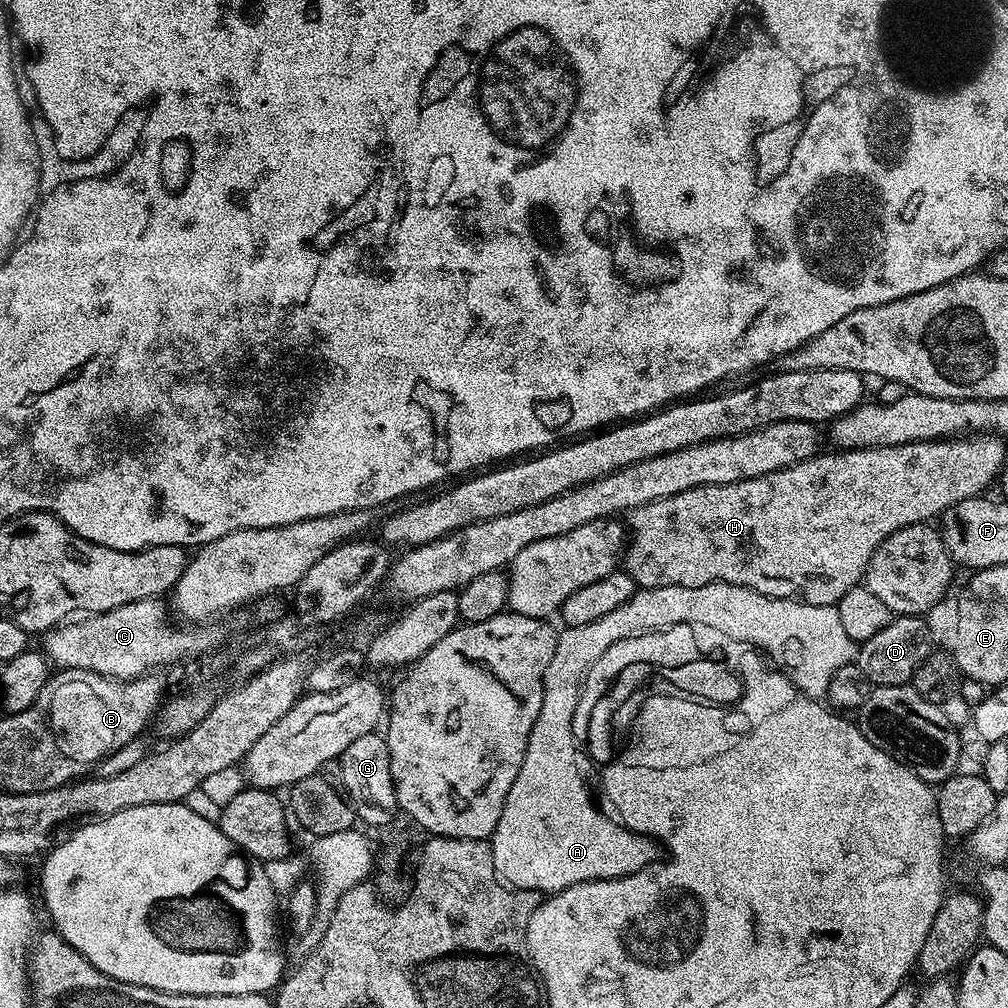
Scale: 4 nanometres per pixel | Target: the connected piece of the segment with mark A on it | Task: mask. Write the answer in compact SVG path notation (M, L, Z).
M707 584L693 588L686 586L640 588L626 602L622 602L618 610L610 610L610 614L598 618L598 622L589 622L587 626L564 628L556 637L554 658L550 658L550 666L546 666L542 686L542 710L538 710L538 718L534 718L526 754L522 758L522 770L518 770L518 778L514 778L514 786L510 786L510 794L506 794L506 802L502 806L502 818L498 818L498 826L490 837L496 874L505 884L514 888L525 888L527 892L551 894L587 880L613 880L619 876L638 874L638 870L658 859L657 845L651 839L639 836L637 832L631 832L623 823L616 821L615 824L610 817L603 816L592 805L583 778L576 776L580 770L580 764L576 761L578 745L576 740L566 740L564 724L574 722L574 714L578 710L578 698L582 694L588 667L598 658L602 658L602 654L606 654L610 646L623 645L631 641L633 636L656 632L665 628L672 620L685 620L685 618L714 622L716 627L730 630L733 635L755 638L759 644L765 644L760 652L773 660L771 663L787 676L788 681L803 696L827 697L830 678L834 678L834 670L842 670L842 666L853 663L857 659L858 645L850 638L850 634L846 634L835 606L810 604L799 598L767 596L758 594L746 586L733 584Z

